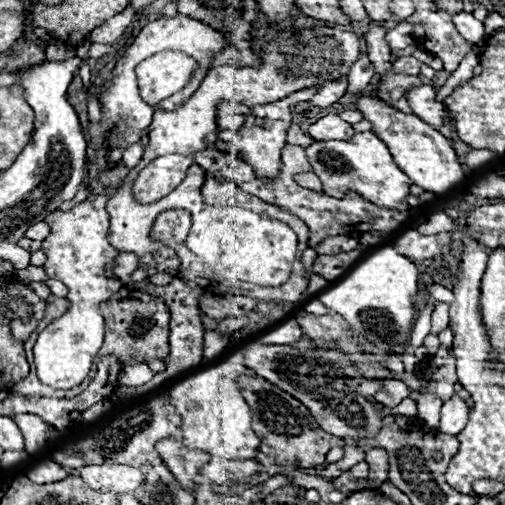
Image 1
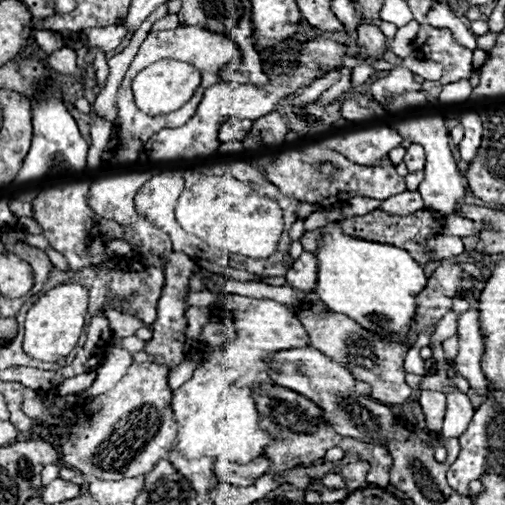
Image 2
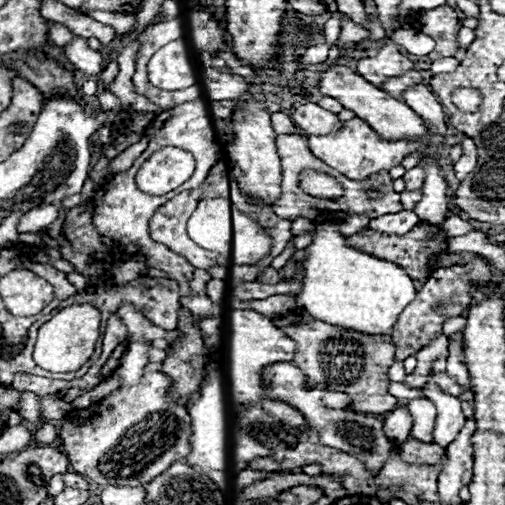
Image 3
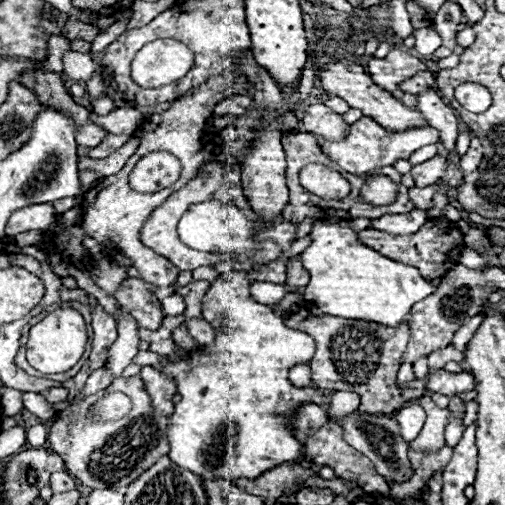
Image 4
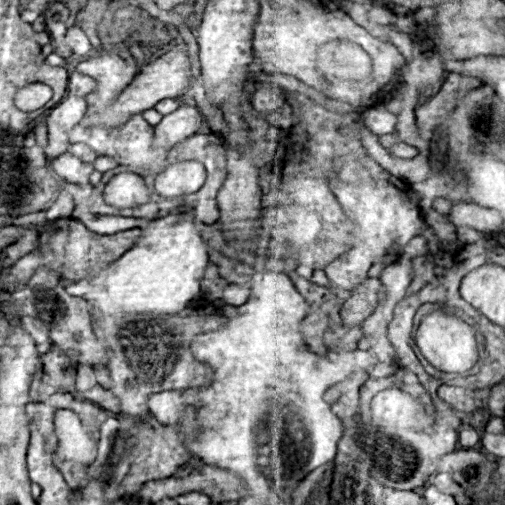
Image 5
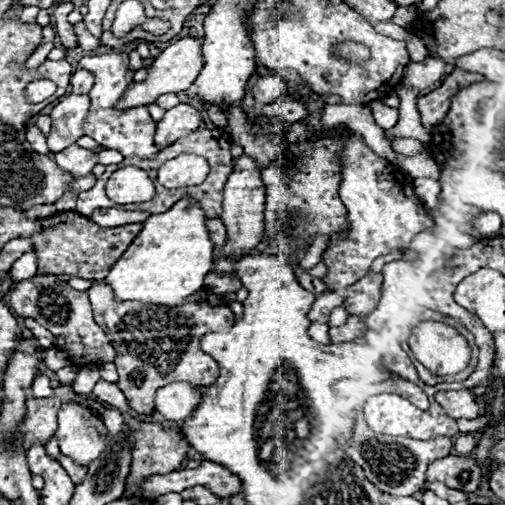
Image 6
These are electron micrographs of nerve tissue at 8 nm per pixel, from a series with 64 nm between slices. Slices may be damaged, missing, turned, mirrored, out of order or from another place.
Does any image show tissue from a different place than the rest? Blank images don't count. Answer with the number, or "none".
none

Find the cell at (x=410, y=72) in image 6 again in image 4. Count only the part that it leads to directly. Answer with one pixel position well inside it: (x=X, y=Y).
(x=81, y=68)

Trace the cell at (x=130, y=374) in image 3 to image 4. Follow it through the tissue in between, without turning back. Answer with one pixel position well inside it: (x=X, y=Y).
(x=120, y=354)

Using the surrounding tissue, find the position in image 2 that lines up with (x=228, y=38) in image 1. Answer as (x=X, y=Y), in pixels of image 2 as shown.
(x=227, y=50)

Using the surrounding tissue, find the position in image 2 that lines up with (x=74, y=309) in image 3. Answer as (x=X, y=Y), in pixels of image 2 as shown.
(x=59, y=293)

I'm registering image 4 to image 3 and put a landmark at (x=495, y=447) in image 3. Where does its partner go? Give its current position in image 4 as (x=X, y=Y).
(x=502, y=446)

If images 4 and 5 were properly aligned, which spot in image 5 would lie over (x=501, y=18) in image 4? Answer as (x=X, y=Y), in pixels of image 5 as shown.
(x=3, y=18)

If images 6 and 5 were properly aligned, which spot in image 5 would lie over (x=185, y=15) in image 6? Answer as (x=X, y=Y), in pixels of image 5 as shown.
(x=182, y=21)

